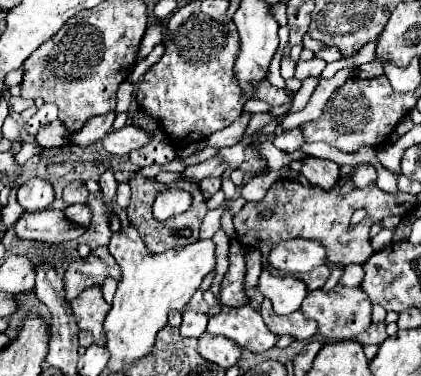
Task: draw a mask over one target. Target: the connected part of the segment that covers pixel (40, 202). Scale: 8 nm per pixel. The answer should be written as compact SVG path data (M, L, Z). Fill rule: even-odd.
M35 177L19 187L17 201L25 211L31 211L31 213L43 211L55 201L55 189L49 181Z

